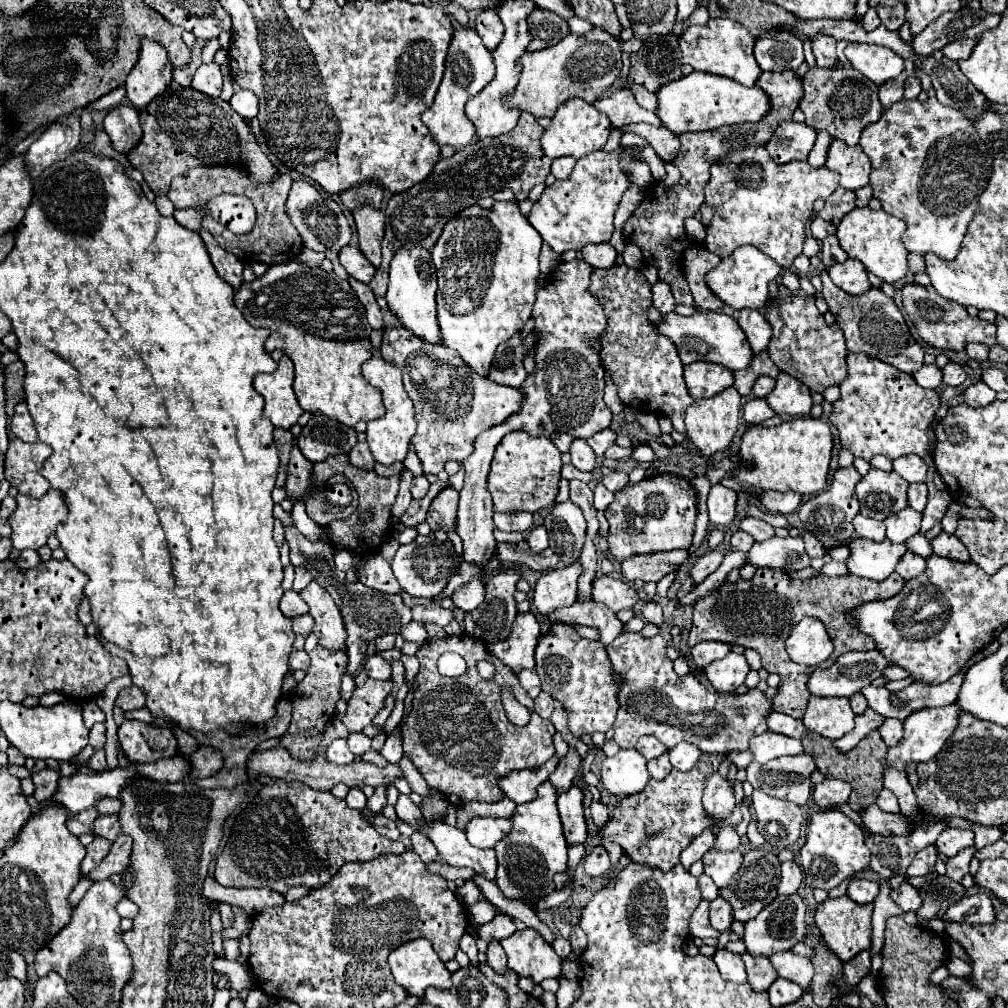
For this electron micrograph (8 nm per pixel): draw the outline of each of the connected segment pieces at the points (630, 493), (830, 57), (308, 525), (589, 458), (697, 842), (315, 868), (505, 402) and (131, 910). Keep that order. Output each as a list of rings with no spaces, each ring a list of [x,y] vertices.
[[[656,474],[644,478],[636,484],[628,482],[626,488],[616,492],[614,502],[606,508],[606,520],[610,524],[608,530],[608,552],[616,562],[622,562],[634,554],[654,554],[654,552],[670,552],[676,548],[688,548],[694,536],[694,522],[696,522],[696,490],[694,486],[676,474]]]
[[[820,32],[820,36],[812,40],[812,48],[814,48],[816,64],[820,68],[830,68],[836,62],[836,40],[832,40],[832,36],[824,36]]]
[[[292,498],[292,502],[292,516],[294,516],[294,520],[296,520],[296,528],[298,528],[298,532],[304,534],[304,536],[306,536],[308,540],[312,540],[312,542],[320,540],[320,526],[318,526],[314,520],[310,520],[310,518],[306,516],[306,512],[304,512],[304,504],[302,504],[300,500],[294,498]]]
[[[576,438],[576,440],[572,442],[570,456],[572,456],[572,464],[574,464],[578,470],[582,470],[582,472],[592,472],[592,470],[594,470],[596,454],[592,452],[592,448],[588,446],[586,440]]]
[[[710,826],[710,828],[706,828],[698,838],[694,838],[690,846],[684,848],[684,852],[680,854],[682,866],[684,866],[686,870],[690,870],[690,866],[692,866],[694,862],[698,862],[698,860],[712,848],[712,844],[714,844],[714,834],[712,834],[712,826]]]
[[[276,780],[274,784],[264,786],[236,816],[232,834],[226,842],[224,852],[216,858],[214,878],[222,886],[232,888],[268,888],[278,894],[286,894],[292,886],[304,886],[308,890],[320,888],[332,880],[342,864],[352,860],[372,860],[380,854],[400,854],[406,846],[402,840],[390,840],[380,836],[368,818],[348,808],[346,800],[332,796],[328,790],[308,788],[304,782],[284,782]]]
[[[402,326],[384,330],[380,354],[404,374],[404,388],[414,402],[418,422],[412,444],[424,474],[438,474],[448,460],[466,460],[474,452],[474,440],[482,430],[500,424],[522,408],[524,394],[520,388],[508,388],[480,378],[464,364],[460,354],[444,344],[428,344]]]
[[[128,898],[120,900],[120,904],[118,904],[116,908],[118,908],[118,914],[120,914],[122,918],[134,918],[134,916],[136,916],[136,912],[138,912],[136,904],[134,904],[132,900],[128,900]]]

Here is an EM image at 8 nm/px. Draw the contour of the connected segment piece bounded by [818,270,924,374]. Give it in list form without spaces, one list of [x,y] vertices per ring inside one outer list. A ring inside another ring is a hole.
[[[820,270],[818,276],[824,284],[822,296],[828,304],[828,310],[834,314],[836,324],[844,332],[848,352],[864,352],[868,356],[874,356],[874,358],[886,362],[886,364],[892,364],[894,368],[898,368],[906,374],[914,374],[916,370],[922,368],[924,348],[918,340],[914,340],[910,336],[904,316],[900,314],[900,310],[892,298],[888,298],[880,288],[870,288],[866,294],[852,296],[852,294],[846,294],[844,290],[836,288],[836,284],[832,284],[826,270]]]

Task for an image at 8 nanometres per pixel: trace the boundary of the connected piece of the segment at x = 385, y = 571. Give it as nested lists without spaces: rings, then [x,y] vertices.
[[[374,554],[366,560],[362,560],[358,574],[360,574],[360,582],[368,588],[374,588],[380,592],[390,592],[390,594],[400,592],[400,584],[396,580],[396,576],[392,576],[392,568],[390,568],[388,560],[384,560],[380,554]]]

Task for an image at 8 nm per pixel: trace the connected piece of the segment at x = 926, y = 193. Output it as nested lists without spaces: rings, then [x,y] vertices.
[[[928,98],[924,102],[900,100],[892,108],[884,110],[878,122],[864,128],[860,146],[872,160],[870,186],[874,188],[874,198],[882,202],[884,212],[908,224],[906,232],[902,234],[902,244],[906,250],[922,256],[932,252],[942,260],[956,258],[968,232],[968,224],[976,214],[978,198],[982,190],[986,190],[992,172],[992,158],[986,154],[986,150],[970,150],[978,148],[980,142],[976,142],[976,130],[966,120],[966,116],[956,108],[942,106],[936,98]]]

